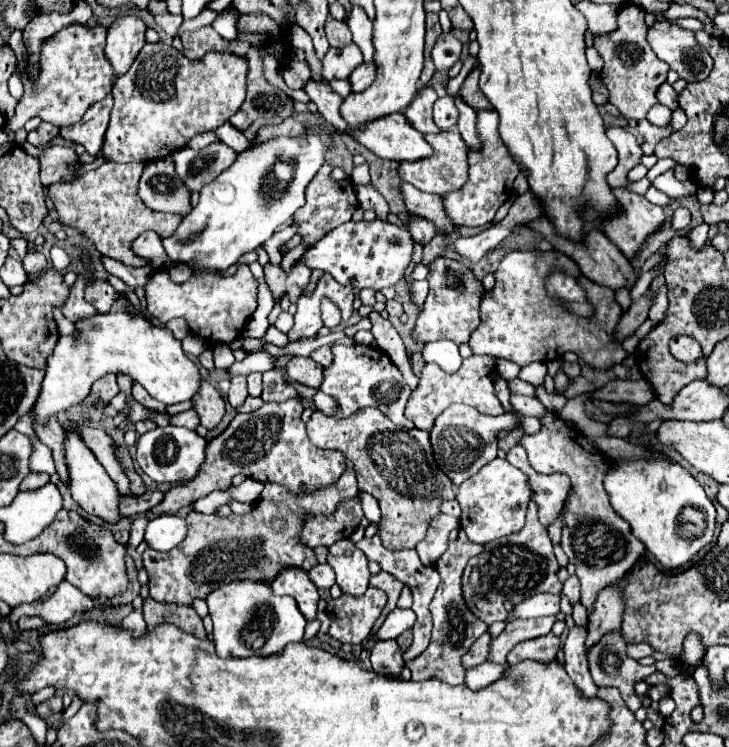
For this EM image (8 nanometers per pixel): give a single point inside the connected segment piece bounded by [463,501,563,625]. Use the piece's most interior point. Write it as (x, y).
(524, 564)

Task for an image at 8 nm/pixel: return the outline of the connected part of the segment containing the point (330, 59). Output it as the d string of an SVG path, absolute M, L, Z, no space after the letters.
M351 43L343 49L331 47L327 55L323 57L323 79L333 81L333 79L347 79L351 71L363 63L363 53L361 49Z

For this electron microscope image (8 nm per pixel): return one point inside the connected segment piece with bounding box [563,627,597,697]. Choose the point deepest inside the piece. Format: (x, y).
(576, 665)

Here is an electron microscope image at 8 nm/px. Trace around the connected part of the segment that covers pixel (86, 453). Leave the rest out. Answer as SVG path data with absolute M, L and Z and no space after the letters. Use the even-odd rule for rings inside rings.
M69 429L67 431L67 441L65 441L65 455L67 455L67 465L69 465L69 491L73 495L73 499L81 505L83 511L87 511L89 515L97 515L103 521L115 525L121 519L119 513L119 501L121 501L121 493L117 493L117 485L111 481L111 477L105 473L103 465L93 457L91 449L85 449L85 445L81 443L81 437L77 435L77 431Z

